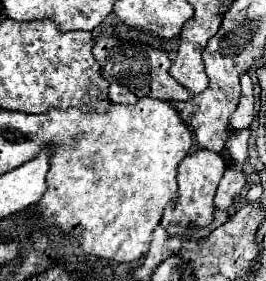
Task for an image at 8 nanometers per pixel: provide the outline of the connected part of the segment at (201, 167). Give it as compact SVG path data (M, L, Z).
M199 150L181 160L181 164L177 166L179 200L175 206L167 208L167 212L163 214L163 220L161 220L163 228L171 236L183 236L189 228L203 228L213 222L213 212L215 212L213 198L215 198L215 190L217 190L217 184L219 184L223 172L225 172L225 162L217 152Z

